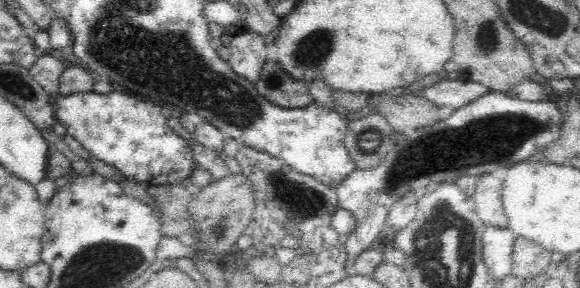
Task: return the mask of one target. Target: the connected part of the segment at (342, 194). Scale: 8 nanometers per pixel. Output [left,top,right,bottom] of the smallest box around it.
[334,92,564,270]

